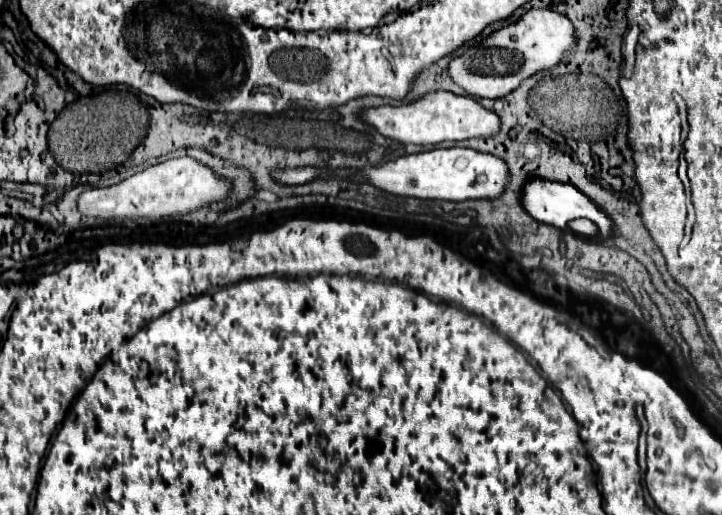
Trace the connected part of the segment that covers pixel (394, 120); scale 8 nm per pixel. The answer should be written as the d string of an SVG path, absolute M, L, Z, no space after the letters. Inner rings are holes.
M449 91L427 93L419 101L399 105L399 107L377 107L367 109L371 123L381 135L397 139L401 143L413 145L435 145L441 141L465 141L473 137L495 137L501 131L501 119L495 111L483 109L473 97L461 97Z

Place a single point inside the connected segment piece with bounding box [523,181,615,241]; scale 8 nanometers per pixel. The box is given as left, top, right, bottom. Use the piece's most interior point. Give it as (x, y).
(557, 204)

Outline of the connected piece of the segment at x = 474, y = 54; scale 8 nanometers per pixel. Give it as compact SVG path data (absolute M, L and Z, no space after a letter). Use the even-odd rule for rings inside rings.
M531 9L515 25L495 31L461 57L455 57L449 65L449 73L469 95L499 99L517 89L531 75L563 63L563 59L575 51L577 41L577 29L567 17L549 9Z

